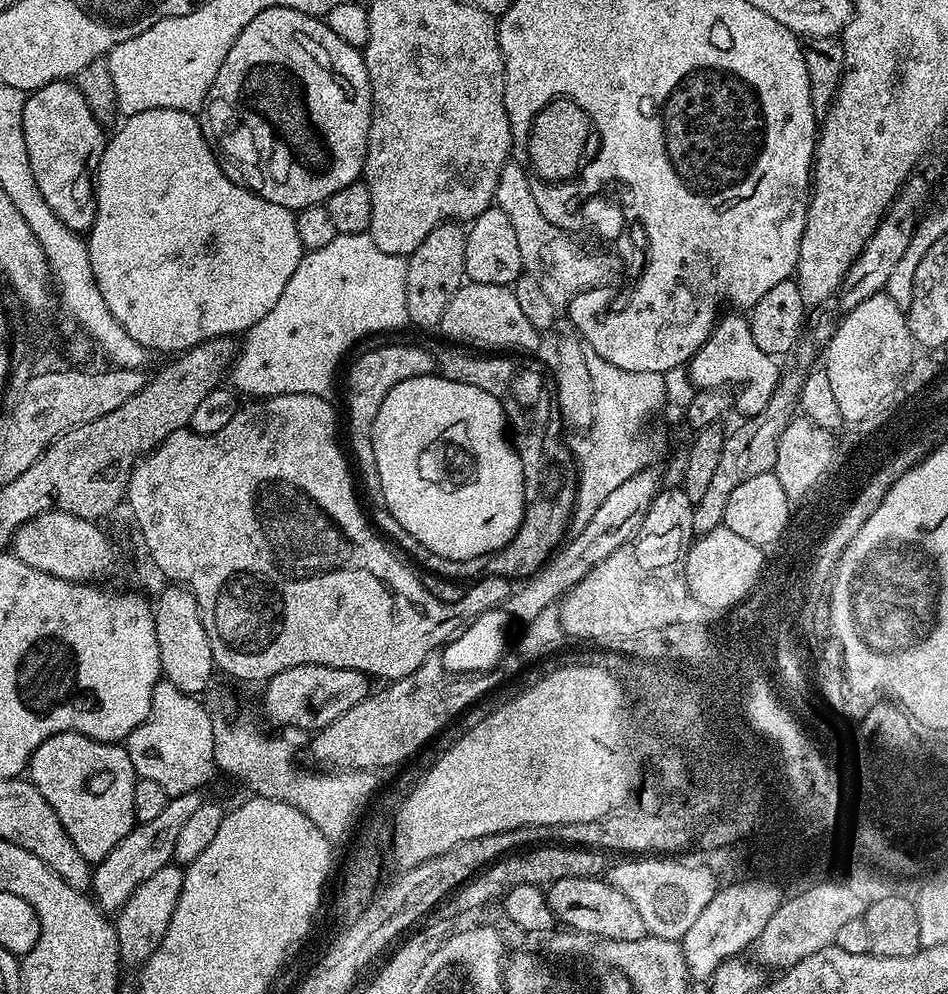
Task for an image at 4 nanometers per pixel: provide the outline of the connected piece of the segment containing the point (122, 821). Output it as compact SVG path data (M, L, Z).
M77 732L54 734L32 752L27 775L33 786L54 806L58 822L78 846L78 854L95 866L137 825L134 814L136 771L123 743L107 744Z

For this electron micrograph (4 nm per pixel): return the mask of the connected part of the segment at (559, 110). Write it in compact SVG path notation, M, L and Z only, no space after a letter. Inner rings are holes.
M560 97L548 103L536 116L528 136L527 159L541 181L565 183L577 172L588 138L592 136L591 120L577 103Z

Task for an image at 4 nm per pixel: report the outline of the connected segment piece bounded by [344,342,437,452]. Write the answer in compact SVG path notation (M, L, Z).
M384 344L376 346L362 353L352 362L353 367L366 368L364 385L360 390L354 390L352 386L352 374L346 370L344 374L344 394L346 395L346 412L348 414L348 427L346 428L346 444L349 451L356 449L354 436L364 436L368 446L373 446L373 426L382 406L382 400L400 382L409 378L431 375L436 369L436 357L430 351L414 344Z

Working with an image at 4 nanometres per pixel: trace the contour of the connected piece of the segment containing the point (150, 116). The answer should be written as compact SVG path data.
M173 108L142 110L138 114L127 117L123 121L125 124L113 136L111 133L110 139L105 143L100 166L94 173L96 220L86 239L96 285L102 292L102 298L106 300L106 306L110 308L110 314L120 323L122 330L126 330L126 334L130 334L134 342L138 342L153 353L179 354L188 351L203 340L212 340L221 334L247 332L250 326L254 326L254 322L266 318L266 314L274 310L274 302L278 302L282 290L286 290L286 282L290 282L290 274L298 270L298 262L305 253L303 246L298 242L298 226L293 209L283 208L274 202L266 202L266 198L256 196L249 188L234 183L220 169L205 129L201 121L196 119L193 113Z

